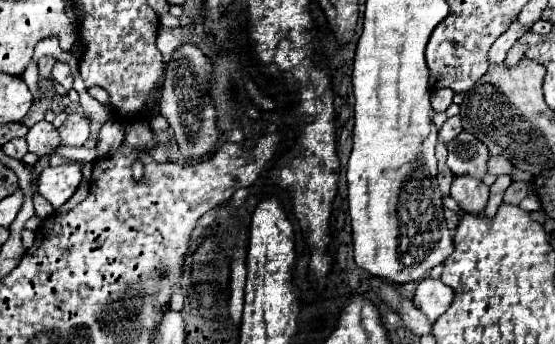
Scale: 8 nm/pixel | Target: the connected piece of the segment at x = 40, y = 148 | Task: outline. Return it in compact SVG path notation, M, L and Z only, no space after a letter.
M39 121L35 123L29 133L27 133L27 145L29 151L37 153L39 157L51 153L55 147L59 147L59 137L57 137L57 129L49 123L49 121Z

